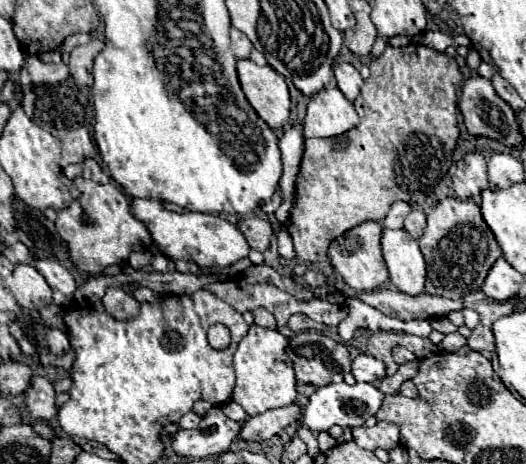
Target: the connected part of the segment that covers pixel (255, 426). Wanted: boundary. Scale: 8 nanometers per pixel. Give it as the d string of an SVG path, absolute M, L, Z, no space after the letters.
M296 405L270 409L266 413L260 413L256 417L250 417L242 423L240 437L242 441L266 441L280 431L284 431L290 423L294 423L300 415L300 409Z

